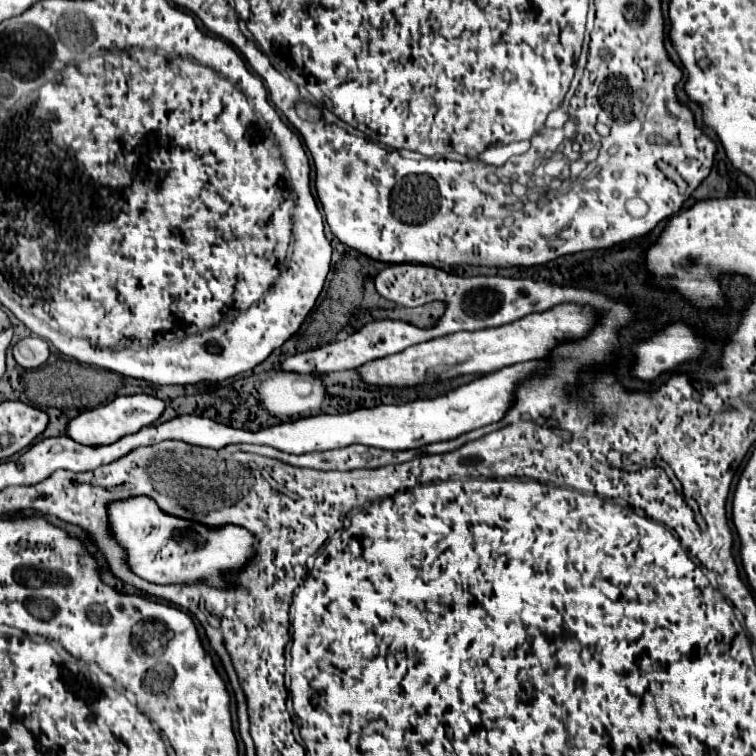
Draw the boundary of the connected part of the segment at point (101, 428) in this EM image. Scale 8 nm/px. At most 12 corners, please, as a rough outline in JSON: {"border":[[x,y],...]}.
{"border":[[116,397],[66,425],[80,445],[108,445],[152,425],[164,401]]}

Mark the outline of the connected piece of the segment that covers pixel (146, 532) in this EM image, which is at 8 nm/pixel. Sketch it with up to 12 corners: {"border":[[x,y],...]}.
{"border":[[150,497],[110,503],[132,571],[226,589],[256,539],[164,515]]}

